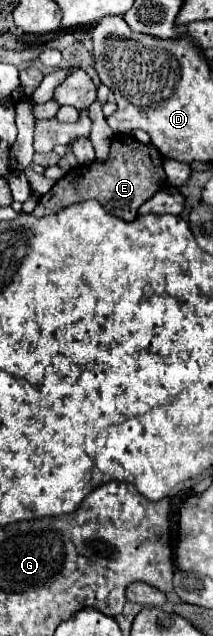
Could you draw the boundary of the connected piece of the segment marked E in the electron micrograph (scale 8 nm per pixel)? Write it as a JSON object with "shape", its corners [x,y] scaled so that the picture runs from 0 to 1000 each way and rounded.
{"shape":[[[540,212],[521,228],[521,247],[493,256],[380,259],[324,269],[286,285],[268,285],[221,307],[183,310],[183,319],[155,332],[164,341],[211,341],[268,335],[343,319],[380,319],[408,313],[455,313],[502,335],[549,338],[577,347],[624,347],[643,341],[643,329],[709,313],[765,291],[784,278],[765,269],[765,247],[728,228],[653,225],[615,212]]]}

